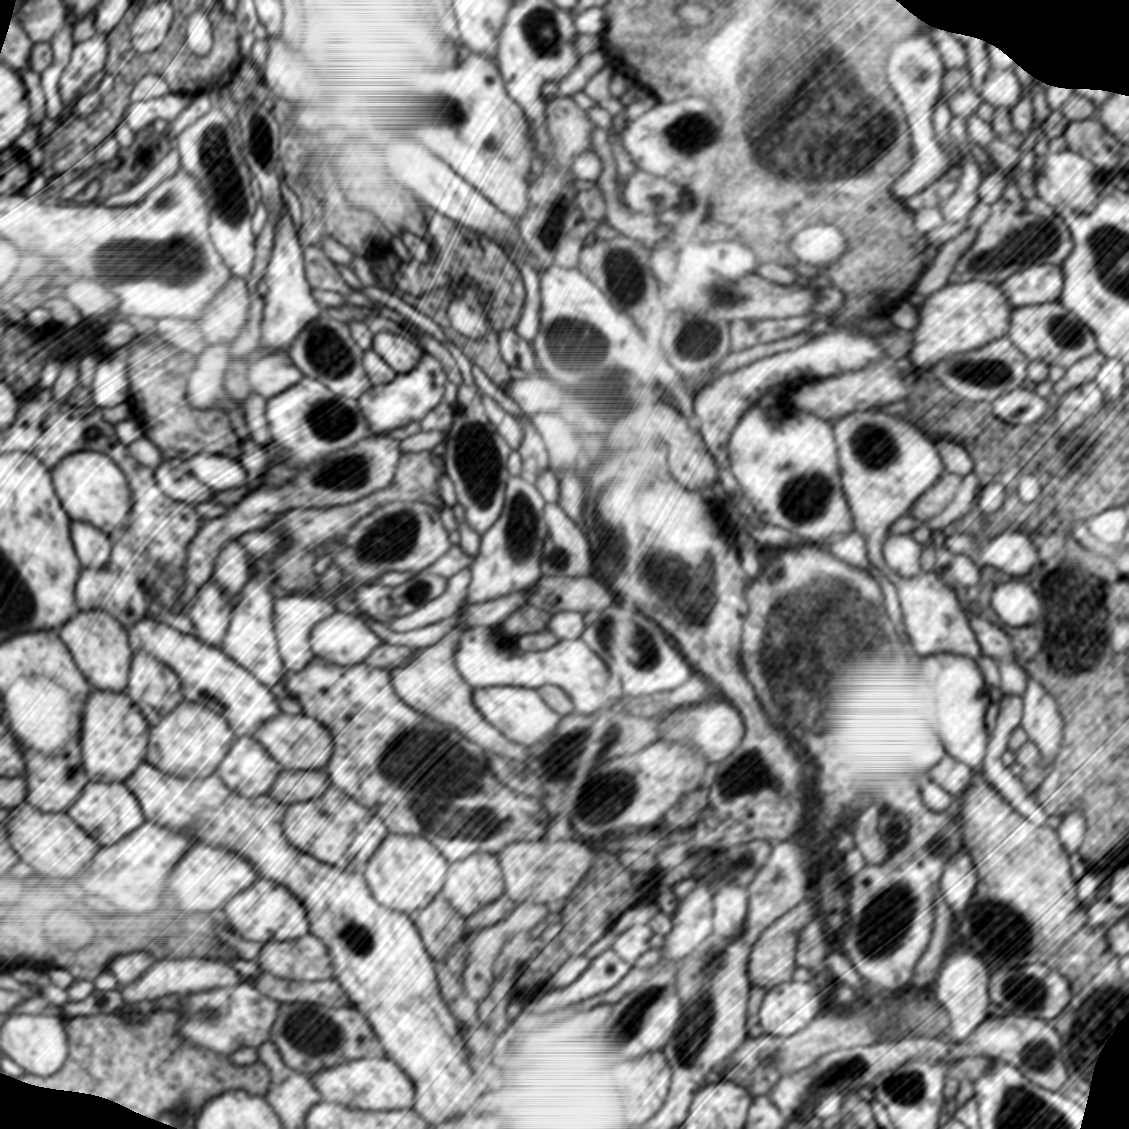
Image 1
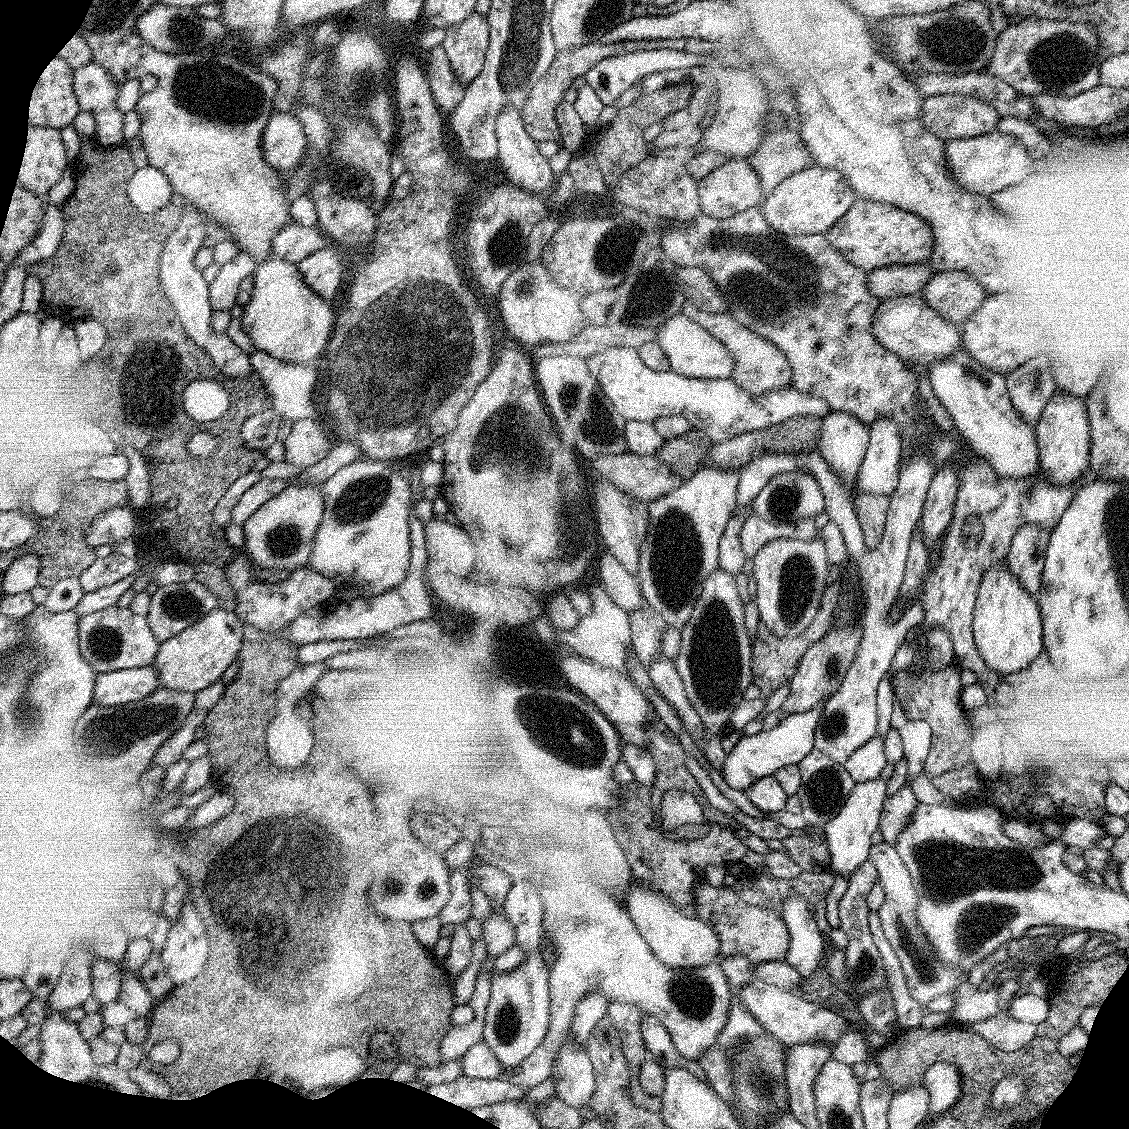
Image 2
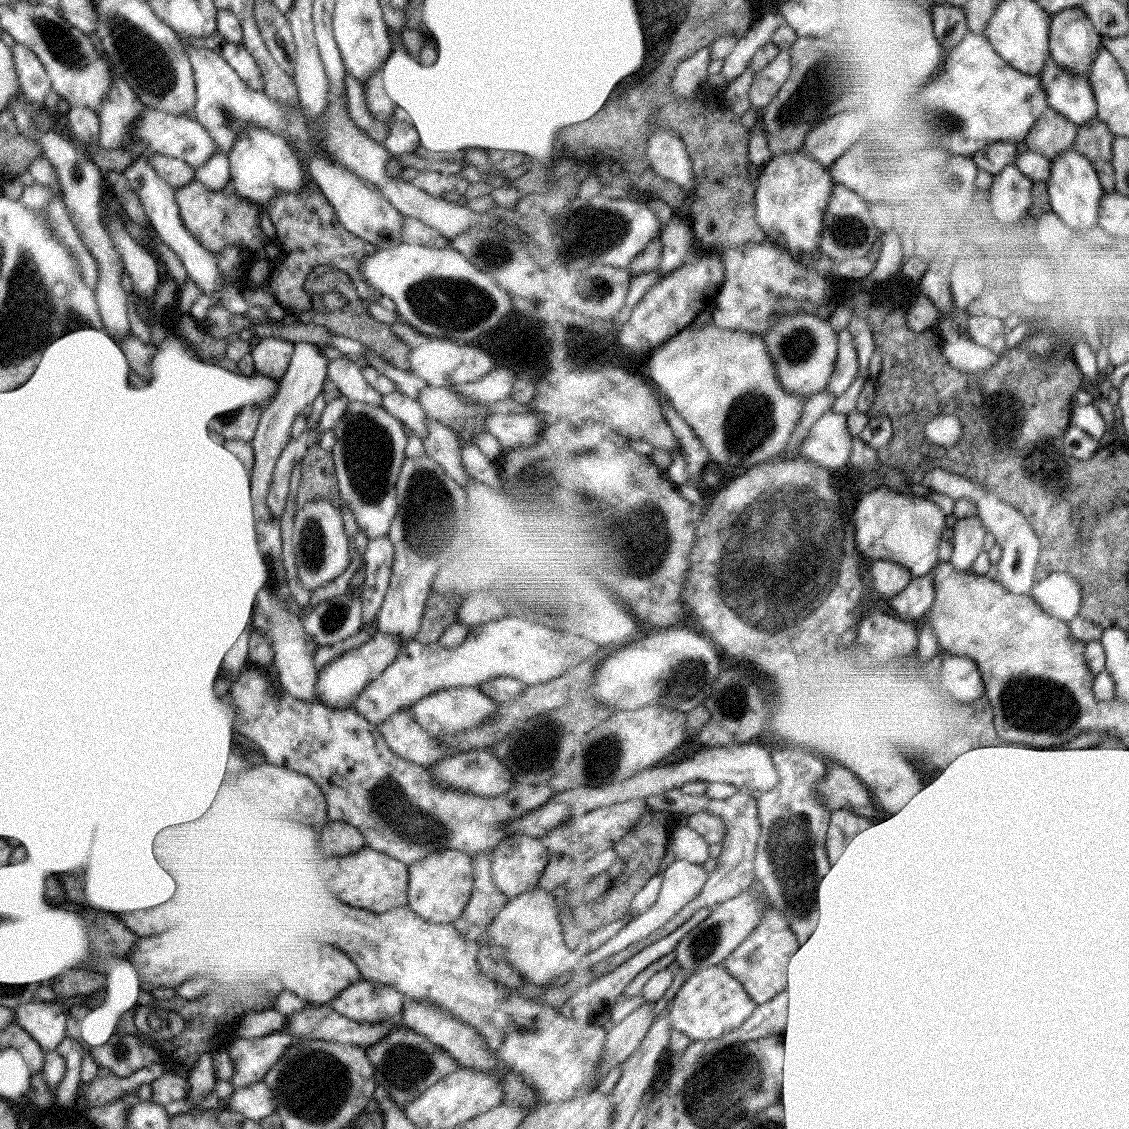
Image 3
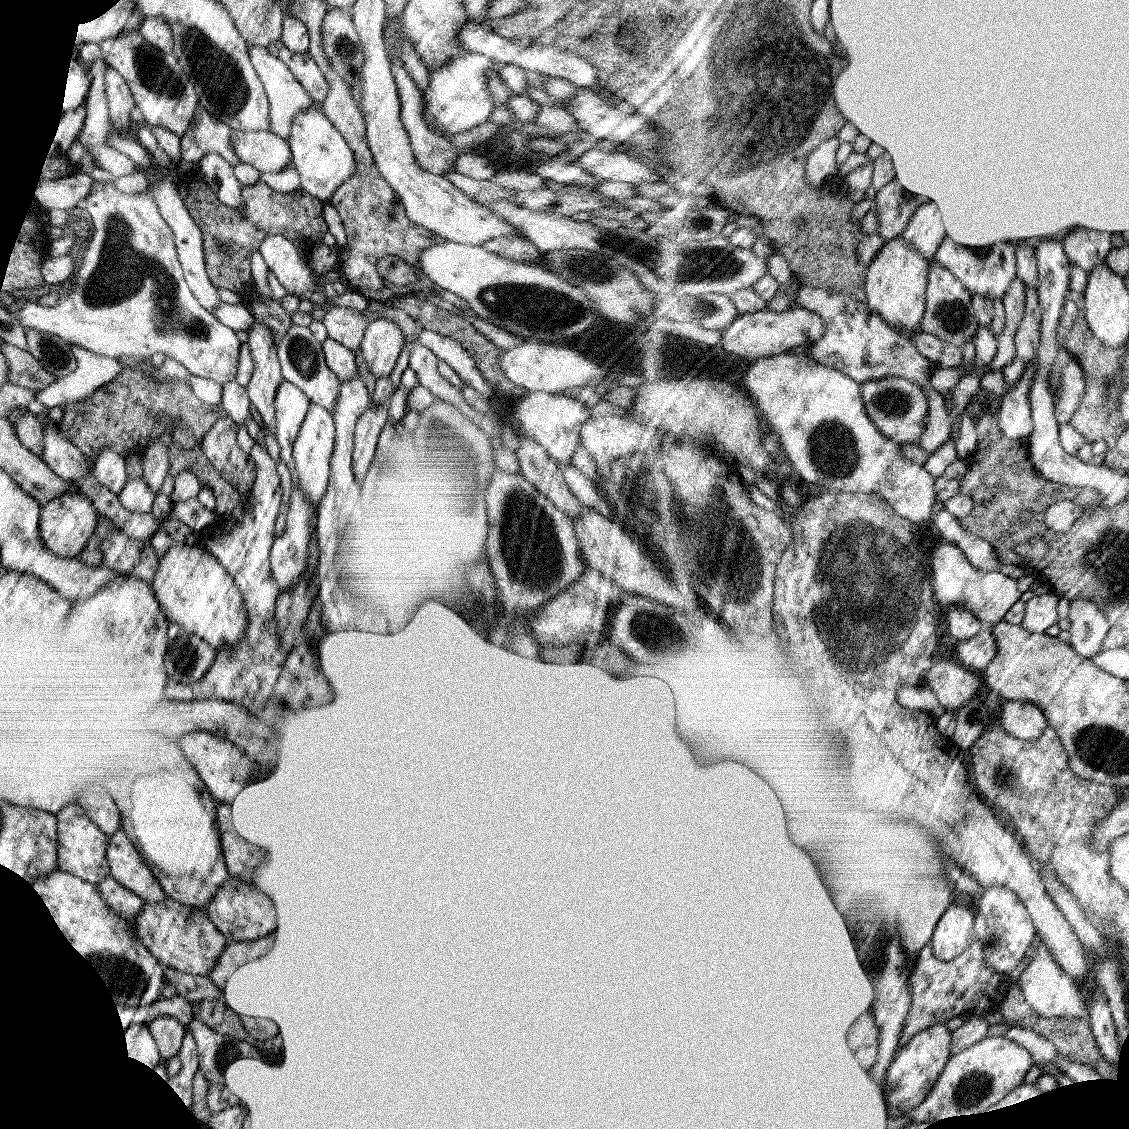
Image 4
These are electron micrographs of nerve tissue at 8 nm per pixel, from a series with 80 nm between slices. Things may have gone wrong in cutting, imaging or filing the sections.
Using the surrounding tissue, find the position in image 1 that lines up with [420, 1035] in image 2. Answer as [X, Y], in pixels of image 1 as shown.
[637, 1]

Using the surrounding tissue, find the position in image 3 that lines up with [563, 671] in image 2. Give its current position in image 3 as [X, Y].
[477, 352]

